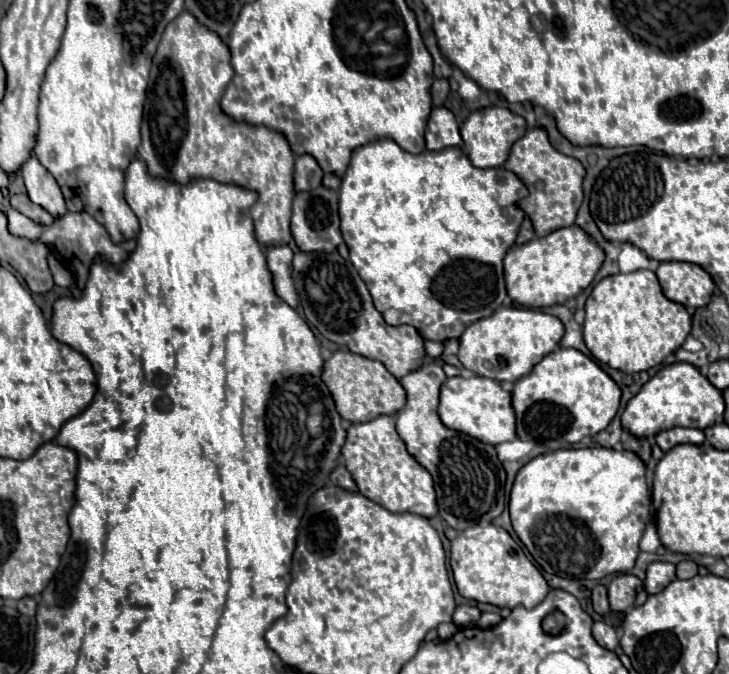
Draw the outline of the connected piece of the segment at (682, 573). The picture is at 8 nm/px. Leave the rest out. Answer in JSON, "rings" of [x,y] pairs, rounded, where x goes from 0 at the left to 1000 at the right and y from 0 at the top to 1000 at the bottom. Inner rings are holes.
{"rings":[[[936,831],[933,837],[927,837],[927,855],[930,858],[949,858],[957,852],[957,840],[949,831]]]}

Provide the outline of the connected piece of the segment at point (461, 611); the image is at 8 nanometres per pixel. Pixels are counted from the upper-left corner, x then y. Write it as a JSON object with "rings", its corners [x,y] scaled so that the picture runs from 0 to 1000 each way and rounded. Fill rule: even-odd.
{"rings":[[[634,896],[626,902],[623,914],[620,914],[620,923],[626,929],[639,929],[639,926],[647,926],[658,917],[658,905],[653,899],[642,899],[642,896]]]}

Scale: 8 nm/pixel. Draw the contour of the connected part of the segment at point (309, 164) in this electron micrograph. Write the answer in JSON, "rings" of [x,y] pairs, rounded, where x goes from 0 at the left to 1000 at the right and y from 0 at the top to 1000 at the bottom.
{"rings":[[[409,231],[403,243],[403,282],[425,285],[442,273],[442,252],[428,231]]]}

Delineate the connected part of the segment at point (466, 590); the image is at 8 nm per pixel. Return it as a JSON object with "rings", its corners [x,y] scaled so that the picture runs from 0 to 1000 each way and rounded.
{"rings":[[[653,780],[628,789],[617,813],[617,843],[628,878],[636,887],[669,893],[686,902],[733,902],[738,899],[754,869],[741,852],[741,846],[724,831],[719,816],[702,801],[702,795],[686,780]]]}

